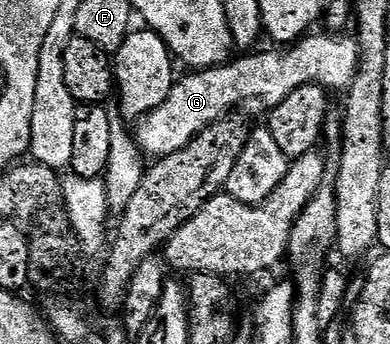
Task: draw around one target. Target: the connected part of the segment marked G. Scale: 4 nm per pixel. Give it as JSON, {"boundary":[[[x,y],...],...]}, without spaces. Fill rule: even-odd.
{"boundary":[[[317,33],[306,35],[297,43],[282,49],[285,50],[283,52],[251,52],[221,66],[195,70],[185,78],[180,77],[167,100],[138,121],[135,138],[141,150],[153,158],[181,151],[207,127],[228,117],[235,106],[249,100],[262,100],[267,104],[266,107],[272,108],[282,103],[296,88],[309,83],[323,85],[334,91],[341,88],[347,90],[357,79],[360,70],[361,43],[356,37],[347,37],[347,34],[329,36]]]}

